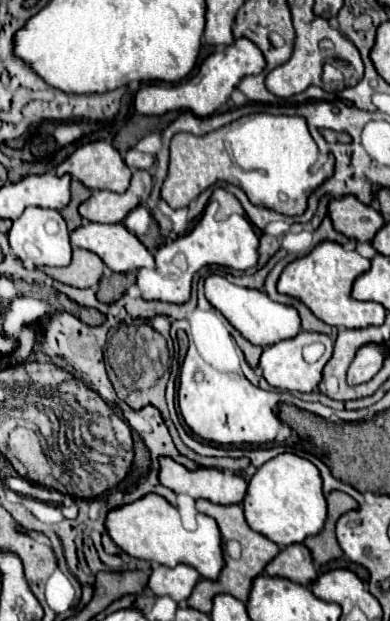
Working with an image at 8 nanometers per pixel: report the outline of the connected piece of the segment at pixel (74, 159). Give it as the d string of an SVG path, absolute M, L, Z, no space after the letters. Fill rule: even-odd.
M104 141L78 147L64 163L56 167L56 175L66 173L80 179L90 191L106 189L112 193L124 193L132 177L132 171L126 167L120 153Z

